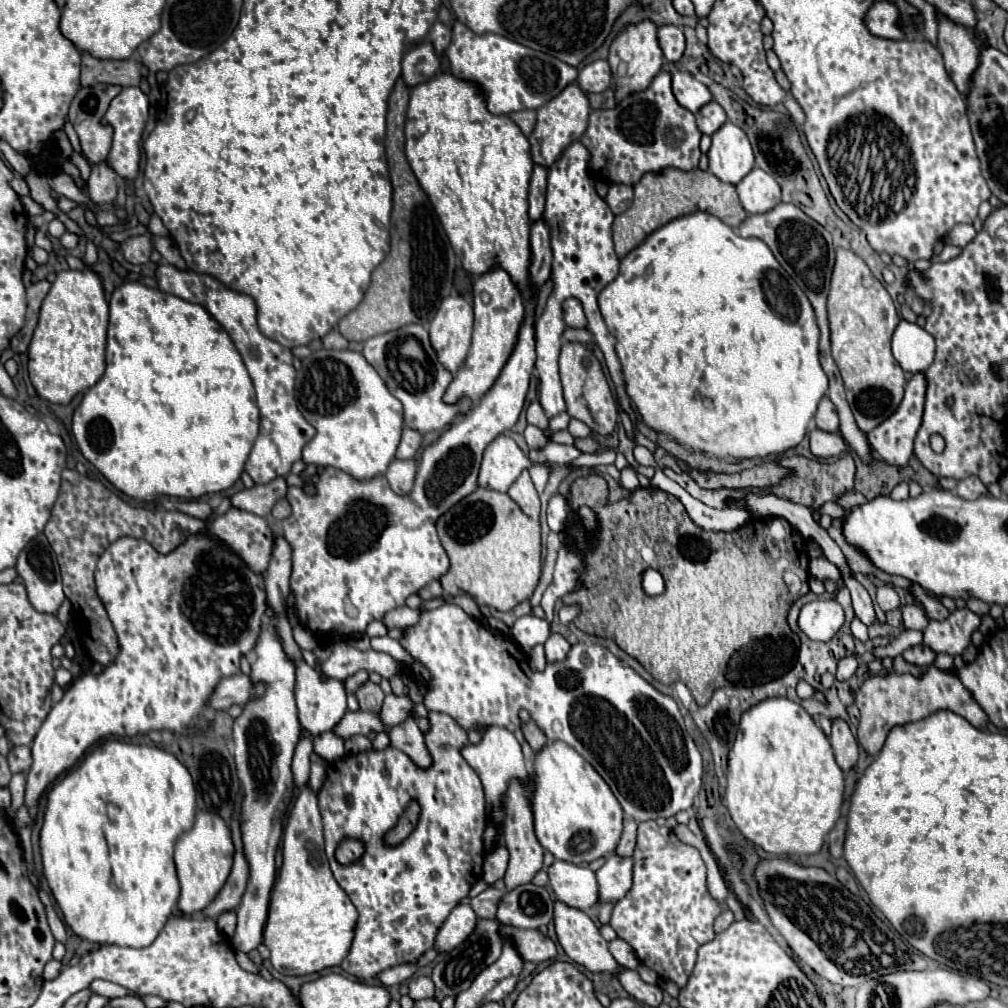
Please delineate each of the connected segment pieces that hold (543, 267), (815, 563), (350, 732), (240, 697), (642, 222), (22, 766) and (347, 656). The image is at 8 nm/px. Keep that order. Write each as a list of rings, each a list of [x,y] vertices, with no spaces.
[[[538,220],[532,224],[530,250],[532,250],[530,268],[528,268],[530,292],[524,294],[528,316],[522,322],[516,346],[506,366],[502,368],[500,376],[492,384],[492,388],[466,414],[462,414],[438,440],[434,440],[432,444],[424,448],[422,458],[418,462],[414,488],[410,494],[400,496],[392,492],[384,476],[376,476],[370,480],[356,480],[338,468],[324,468],[318,484],[314,486],[316,488],[314,494],[308,494],[304,488],[294,488],[294,486],[288,488],[286,498],[292,506],[292,514],[282,522],[282,534],[292,544],[290,590],[294,592],[294,606],[300,616],[300,624],[312,630],[314,634],[318,634],[318,638],[330,638],[332,634],[348,636],[356,632],[366,632],[366,626],[370,622],[382,620],[384,614],[390,612],[392,608],[404,606],[406,598],[412,592],[418,592],[420,588],[430,584],[430,580],[440,580],[448,572],[450,560],[436,534],[436,522],[440,514],[448,512],[452,506],[456,506],[456,502],[460,502],[462,498],[466,498],[478,488],[478,470],[480,470],[482,454],[496,436],[500,436],[502,432],[510,430],[516,424],[524,408],[532,370],[536,366],[534,310],[538,302],[538,290],[550,278],[550,268],[552,268],[550,236],[548,236],[548,226],[544,224],[544,220]]]
[[[814,558],[810,562],[810,574],[818,580],[830,578],[830,580],[836,582],[838,576],[840,576],[840,570],[836,570],[836,566],[832,566],[832,562],[828,562],[826,558]]]
[[[358,710],[358,712],[346,712],[346,716],[336,724],[334,732],[342,738],[350,738],[356,734],[368,736],[370,732],[388,732],[388,726],[380,722],[378,714]]]
[[[236,674],[222,678],[216,690],[210,694],[208,706],[212,710],[228,710],[232,704],[246,704],[254,694],[260,696],[264,688],[260,684],[252,684],[248,676]]]
[[[666,168],[662,172],[644,174],[644,178],[638,184],[634,184],[632,206],[626,212],[618,214],[614,220],[614,244],[616,244],[618,258],[624,258],[630,250],[640,246],[640,242],[644,242],[644,238],[656,228],[664,226],[666,222],[678,216],[686,216],[692,212],[714,214],[730,228],[738,228],[746,218],[746,212],[740,206],[736,188],[732,184],[720,182],[712,172],[704,172],[700,168],[690,172],[684,172],[678,168]]]
[[[14,746],[6,758],[12,774],[18,774],[18,772],[26,774],[30,770],[30,764],[32,764],[30,746]]]
[[[338,642],[332,648],[332,654],[328,660],[322,662],[322,674],[328,678],[346,680],[348,676],[356,674],[358,670],[366,672],[378,672],[382,678],[392,678],[396,674],[396,660],[378,650],[358,650],[356,646],[348,642]]]

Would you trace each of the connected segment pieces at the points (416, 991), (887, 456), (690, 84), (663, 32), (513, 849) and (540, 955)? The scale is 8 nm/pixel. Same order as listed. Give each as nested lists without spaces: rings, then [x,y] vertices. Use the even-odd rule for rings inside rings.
[[[418,976],[410,980],[410,998],[412,1000],[422,1000],[422,998],[432,998],[434,996],[434,982],[428,976]]]
[[[918,372],[918,374],[914,374],[914,376],[908,380],[906,392],[904,392],[904,400],[902,400],[902,404],[898,406],[898,410],[896,410],[888,420],[884,420],[880,426],[876,426],[872,432],[866,434],[872,452],[876,452],[882,462],[892,464],[892,466],[906,466],[906,464],[908,464],[908,460],[910,460],[910,456],[912,456],[914,438],[916,438],[916,432],[918,432],[920,422],[922,422],[924,392],[926,392],[926,380],[924,380],[924,374]]]
[[[676,72],[672,76],[672,92],[680,106],[684,106],[690,112],[698,112],[704,104],[712,100],[708,86],[696,80],[690,72]]]
[[[660,26],[658,42],[666,62],[678,62],[684,54],[684,34],[678,26]]]
[[[514,778],[508,784],[506,792],[506,816],[504,816],[504,844],[510,852],[510,864],[504,876],[506,890],[512,890],[520,884],[526,884],[534,878],[538,870],[542,870],[542,856],[544,848],[540,846],[536,832],[534,832],[534,818],[532,818],[532,794],[534,794],[534,780],[530,778],[528,782],[520,782]]]
[[[502,926],[500,934],[504,938],[512,936],[512,940],[514,940],[514,944],[516,944],[516,948],[524,960],[538,964],[538,962],[554,960],[558,956],[556,944],[546,934],[542,934],[540,930],[518,930],[512,926]]]

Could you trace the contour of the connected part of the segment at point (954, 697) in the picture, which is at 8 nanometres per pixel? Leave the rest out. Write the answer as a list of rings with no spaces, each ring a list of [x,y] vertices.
[[[930,666],[930,670],[922,678],[914,678],[910,674],[900,676],[894,672],[888,676],[870,676],[856,692],[856,706],[860,710],[858,742],[872,756],[882,750],[888,730],[892,730],[892,726],[918,722],[920,718],[926,718],[936,710],[952,710],[954,714],[968,718],[968,722],[972,722],[972,726],[976,728],[984,728],[988,724],[988,716],[974,702],[974,698],[962,686],[958,676],[954,672],[942,672],[934,666]]]

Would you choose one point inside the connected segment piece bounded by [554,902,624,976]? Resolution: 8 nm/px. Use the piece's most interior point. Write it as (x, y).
(577, 934)

